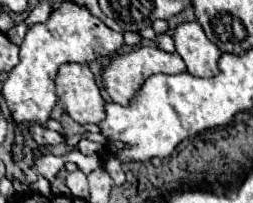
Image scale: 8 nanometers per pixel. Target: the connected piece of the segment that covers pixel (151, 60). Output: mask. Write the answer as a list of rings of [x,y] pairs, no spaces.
[[[151,45],[151,47],[139,47],[131,53],[125,53],[125,55],[119,55],[115,57],[107,69],[103,69],[103,83],[105,83],[105,89],[107,93],[111,95],[111,99],[119,105],[129,105],[129,101],[135,97],[137,89],[145,83],[147,77],[155,75],[155,73],[165,73],[165,75],[177,75],[177,73],[183,73],[187,67],[185,67],[185,61],[175,55],[175,53],[165,53],[161,51],[159,47]]]

